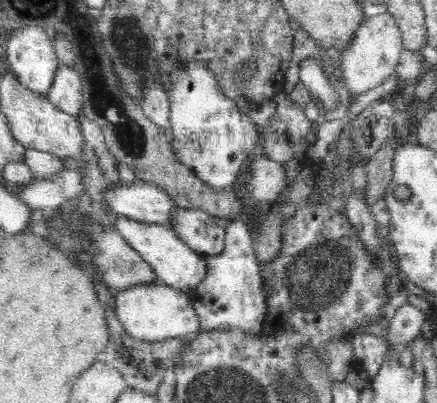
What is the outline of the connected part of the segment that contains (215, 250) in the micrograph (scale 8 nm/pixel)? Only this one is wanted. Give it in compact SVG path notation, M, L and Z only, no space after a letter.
M178 208L174 231L198 255L214 257L224 251L229 222L227 218L209 215L200 209Z

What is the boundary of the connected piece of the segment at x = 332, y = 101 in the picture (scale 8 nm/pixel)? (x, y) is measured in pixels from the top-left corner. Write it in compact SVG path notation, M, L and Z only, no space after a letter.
M306 58L300 62L299 80L313 94L314 100L322 102L327 112L338 108L340 98L334 85L324 74L322 66L315 58Z

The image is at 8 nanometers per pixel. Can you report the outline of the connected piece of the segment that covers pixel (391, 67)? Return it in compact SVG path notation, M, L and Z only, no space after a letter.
M390 13L367 17L360 24L360 29L355 39L352 40L352 44L342 51L339 59L339 69L346 88L355 94L355 97L352 96L352 98L380 86L389 76L392 76L404 50L403 35Z

